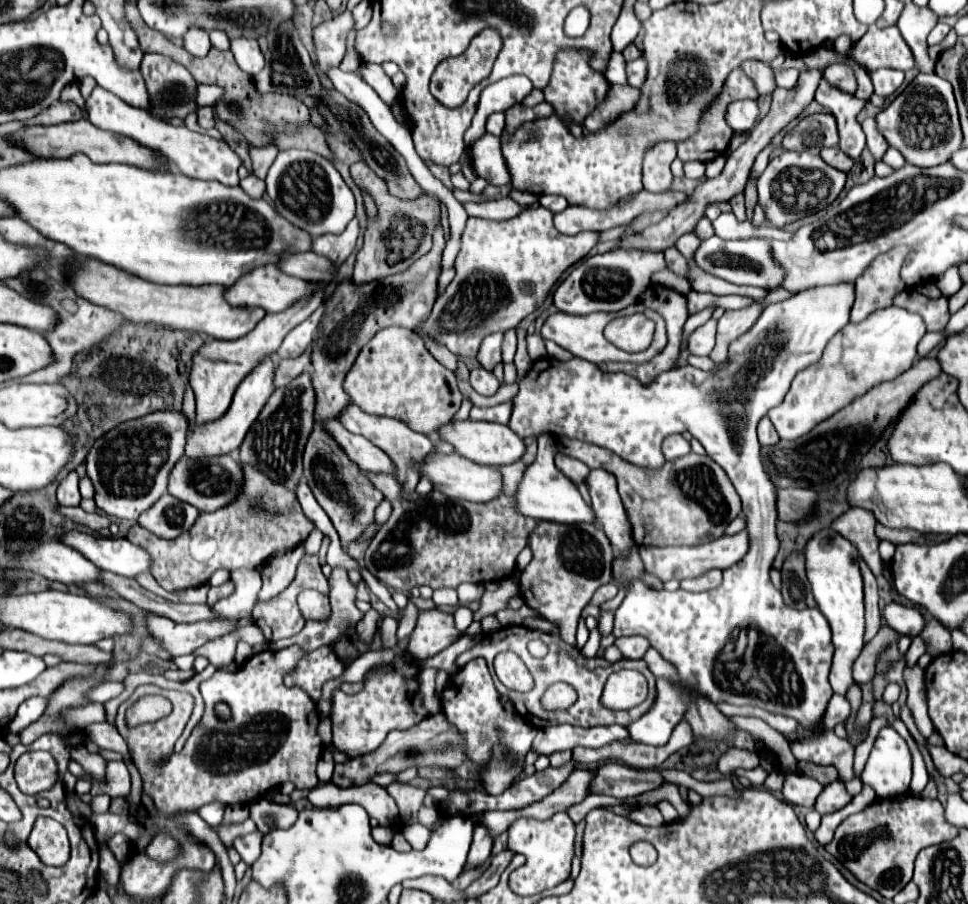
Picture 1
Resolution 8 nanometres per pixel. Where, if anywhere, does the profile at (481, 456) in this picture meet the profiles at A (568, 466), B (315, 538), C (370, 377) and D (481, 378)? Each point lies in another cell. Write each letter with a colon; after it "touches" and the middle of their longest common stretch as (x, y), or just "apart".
A: apart
B: apart
C: touches (442, 425)
D: apart

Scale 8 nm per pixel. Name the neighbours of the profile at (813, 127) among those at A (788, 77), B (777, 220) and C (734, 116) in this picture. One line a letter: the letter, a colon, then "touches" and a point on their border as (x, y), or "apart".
A: apart
B: touches (800, 152)
C: apart

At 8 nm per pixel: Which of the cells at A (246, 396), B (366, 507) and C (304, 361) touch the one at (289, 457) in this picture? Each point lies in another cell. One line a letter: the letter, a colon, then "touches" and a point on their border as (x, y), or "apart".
A: touches (254, 421)
B: touches (303, 450)
C: touches (292, 380)

